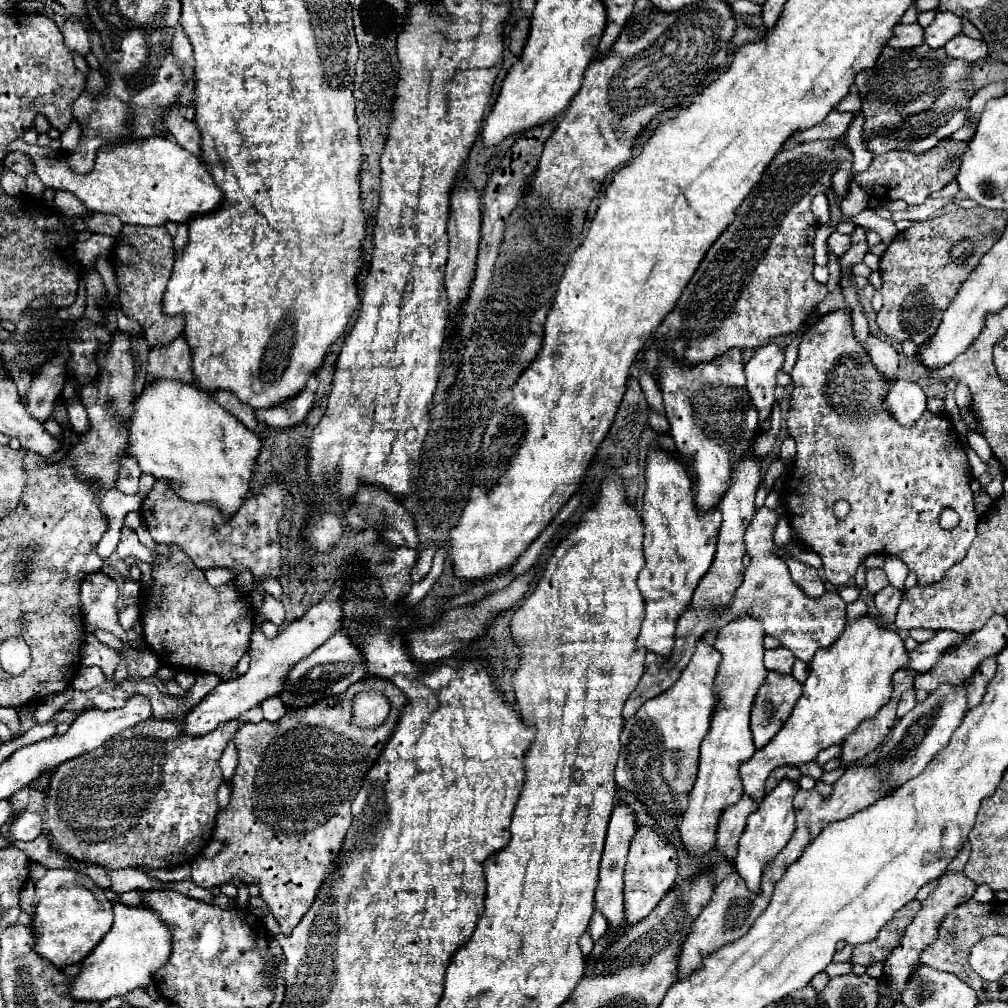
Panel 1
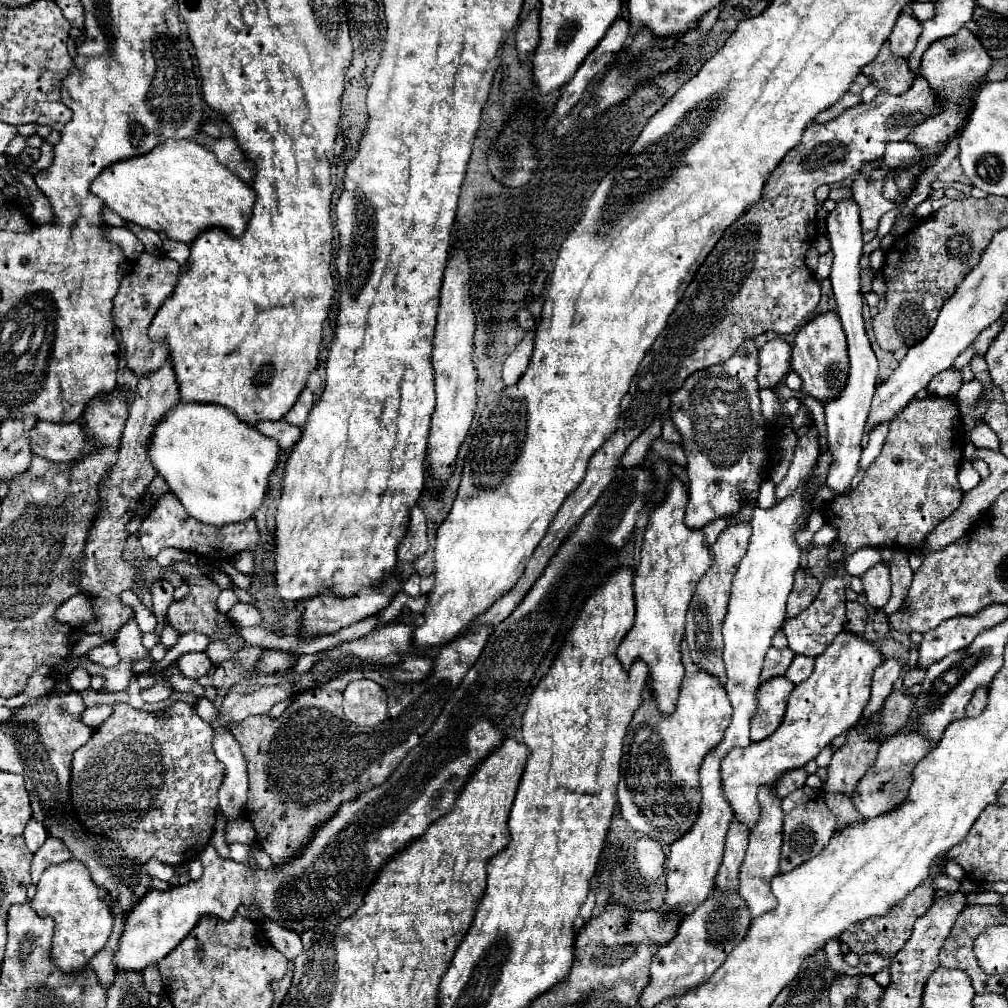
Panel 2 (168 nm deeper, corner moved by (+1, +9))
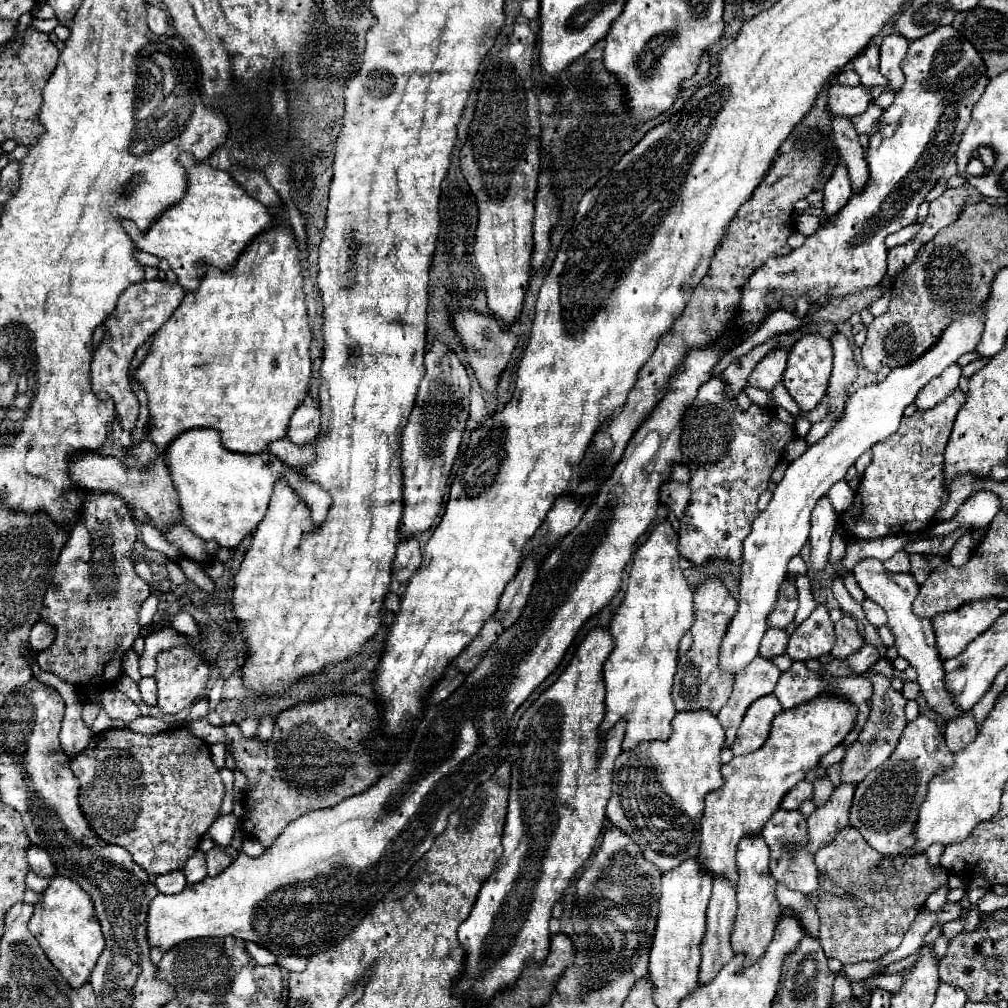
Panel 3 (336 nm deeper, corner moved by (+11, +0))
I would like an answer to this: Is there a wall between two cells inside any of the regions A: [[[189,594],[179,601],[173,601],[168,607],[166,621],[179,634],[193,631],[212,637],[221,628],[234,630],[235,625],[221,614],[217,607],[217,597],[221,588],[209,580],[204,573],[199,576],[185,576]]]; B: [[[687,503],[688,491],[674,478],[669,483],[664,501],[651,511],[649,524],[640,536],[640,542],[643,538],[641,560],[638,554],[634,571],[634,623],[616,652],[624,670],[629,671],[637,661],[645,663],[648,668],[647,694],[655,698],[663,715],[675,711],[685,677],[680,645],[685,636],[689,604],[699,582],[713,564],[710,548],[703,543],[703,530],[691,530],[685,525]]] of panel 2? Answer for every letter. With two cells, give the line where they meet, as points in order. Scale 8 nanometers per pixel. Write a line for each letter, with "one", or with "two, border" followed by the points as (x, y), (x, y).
A: one
B: one

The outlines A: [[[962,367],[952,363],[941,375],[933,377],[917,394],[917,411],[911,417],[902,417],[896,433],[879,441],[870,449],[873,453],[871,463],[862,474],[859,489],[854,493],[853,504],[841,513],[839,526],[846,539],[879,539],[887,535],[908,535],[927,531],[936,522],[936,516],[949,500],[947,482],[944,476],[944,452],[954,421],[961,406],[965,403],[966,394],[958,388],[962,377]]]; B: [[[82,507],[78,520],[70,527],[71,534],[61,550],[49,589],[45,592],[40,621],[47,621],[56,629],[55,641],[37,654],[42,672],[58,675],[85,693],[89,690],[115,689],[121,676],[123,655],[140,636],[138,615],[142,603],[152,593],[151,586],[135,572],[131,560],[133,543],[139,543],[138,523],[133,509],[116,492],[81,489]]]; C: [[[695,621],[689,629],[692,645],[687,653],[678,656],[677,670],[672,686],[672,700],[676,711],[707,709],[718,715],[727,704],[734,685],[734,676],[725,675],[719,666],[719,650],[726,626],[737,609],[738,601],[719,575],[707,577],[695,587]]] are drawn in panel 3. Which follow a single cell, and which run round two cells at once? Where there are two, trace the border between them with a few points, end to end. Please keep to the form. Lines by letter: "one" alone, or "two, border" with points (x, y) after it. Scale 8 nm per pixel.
A: two, border (958, 388), (955, 388), (930, 408), (918, 410)
B: one
C: one

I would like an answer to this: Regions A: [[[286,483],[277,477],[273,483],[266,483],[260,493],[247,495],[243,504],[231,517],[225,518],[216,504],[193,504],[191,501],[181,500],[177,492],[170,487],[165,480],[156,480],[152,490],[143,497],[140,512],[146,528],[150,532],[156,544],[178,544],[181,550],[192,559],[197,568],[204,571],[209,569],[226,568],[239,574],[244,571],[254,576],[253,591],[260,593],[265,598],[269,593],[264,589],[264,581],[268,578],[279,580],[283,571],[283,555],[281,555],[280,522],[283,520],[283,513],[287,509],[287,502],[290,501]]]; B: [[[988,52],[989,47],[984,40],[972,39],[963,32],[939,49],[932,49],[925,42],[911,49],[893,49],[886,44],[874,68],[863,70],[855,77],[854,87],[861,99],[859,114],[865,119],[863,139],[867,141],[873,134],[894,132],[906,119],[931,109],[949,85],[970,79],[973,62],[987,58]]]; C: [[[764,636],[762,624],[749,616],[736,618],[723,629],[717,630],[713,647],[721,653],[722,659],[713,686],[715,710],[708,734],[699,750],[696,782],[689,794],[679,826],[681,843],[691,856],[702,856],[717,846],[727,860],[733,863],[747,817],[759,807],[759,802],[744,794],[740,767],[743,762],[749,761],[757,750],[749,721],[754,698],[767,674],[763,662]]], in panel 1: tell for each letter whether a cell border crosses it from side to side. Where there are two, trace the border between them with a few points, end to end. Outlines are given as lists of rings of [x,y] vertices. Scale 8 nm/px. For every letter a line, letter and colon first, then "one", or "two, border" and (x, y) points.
A: one
B: two, border (943, 48), (951, 58), (972, 62)
C: two, border (743, 793), (737, 801), (729, 805), (719, 815), (715, 828), (715, 845)

